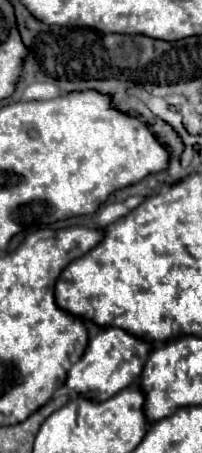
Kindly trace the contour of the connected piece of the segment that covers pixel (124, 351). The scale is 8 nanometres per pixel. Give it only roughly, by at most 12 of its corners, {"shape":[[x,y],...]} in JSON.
{"shape":[[104,328],[66,388],[108,400],[138,380],[150,344]]}

